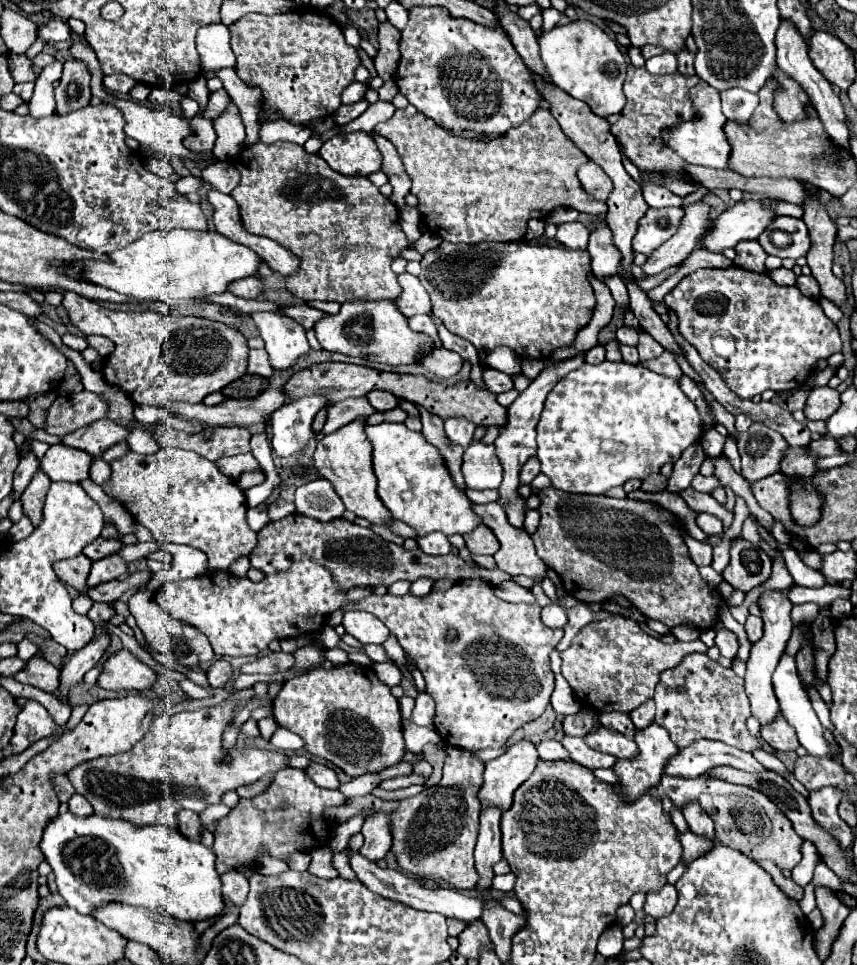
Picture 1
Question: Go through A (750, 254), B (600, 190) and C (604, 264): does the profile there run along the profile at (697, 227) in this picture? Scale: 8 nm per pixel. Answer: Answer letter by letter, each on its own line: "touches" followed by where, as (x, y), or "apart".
A: apart
B: apart
C: apart

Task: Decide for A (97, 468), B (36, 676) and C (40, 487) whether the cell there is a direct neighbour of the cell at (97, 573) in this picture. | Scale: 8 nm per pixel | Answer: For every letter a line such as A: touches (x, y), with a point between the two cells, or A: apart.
A: apart
B: apart
C: apart

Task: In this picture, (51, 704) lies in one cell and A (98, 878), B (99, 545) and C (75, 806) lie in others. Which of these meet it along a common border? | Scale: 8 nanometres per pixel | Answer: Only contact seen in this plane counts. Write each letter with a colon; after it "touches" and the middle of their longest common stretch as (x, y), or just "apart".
A: apart
B: apart
C: apart

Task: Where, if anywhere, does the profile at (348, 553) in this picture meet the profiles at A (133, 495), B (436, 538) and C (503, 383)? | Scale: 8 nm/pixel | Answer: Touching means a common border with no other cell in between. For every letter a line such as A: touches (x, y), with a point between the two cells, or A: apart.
A: touches (255, 545)
B: touches (432, 555)
C: apart

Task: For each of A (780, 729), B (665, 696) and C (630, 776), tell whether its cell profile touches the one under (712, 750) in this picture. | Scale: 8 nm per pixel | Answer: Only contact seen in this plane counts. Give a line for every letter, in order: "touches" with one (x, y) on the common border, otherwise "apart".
A: apart
B: touches (718, 741)
C: touches (669, 760)

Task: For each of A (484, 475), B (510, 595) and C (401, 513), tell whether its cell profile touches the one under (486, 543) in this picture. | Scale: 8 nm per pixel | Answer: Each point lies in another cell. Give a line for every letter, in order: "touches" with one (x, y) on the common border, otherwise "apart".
A: apart
B: apart
C: touches (472, 530)

